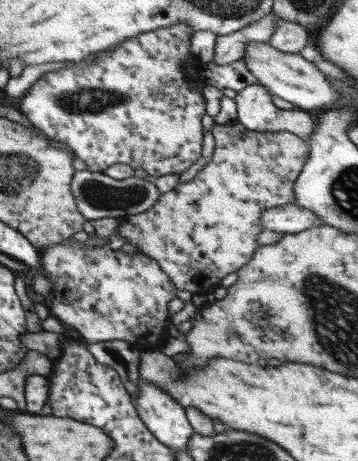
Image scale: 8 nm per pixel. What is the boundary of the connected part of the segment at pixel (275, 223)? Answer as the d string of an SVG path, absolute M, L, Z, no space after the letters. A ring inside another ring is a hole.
M294 203L265 210L261 214L260 222L263 231L284 234L297 234L321 224L321 220L315 215L315 212Z

